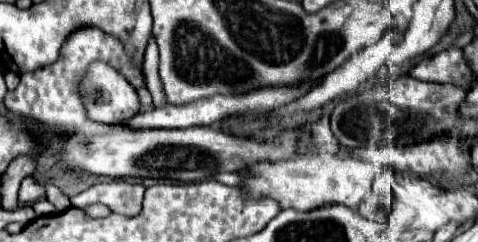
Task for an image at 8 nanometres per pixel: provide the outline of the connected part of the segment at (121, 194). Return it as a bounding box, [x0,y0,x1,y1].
[70,179,144,216]

